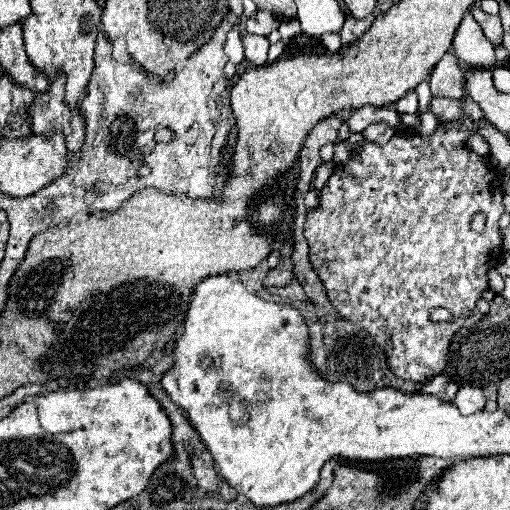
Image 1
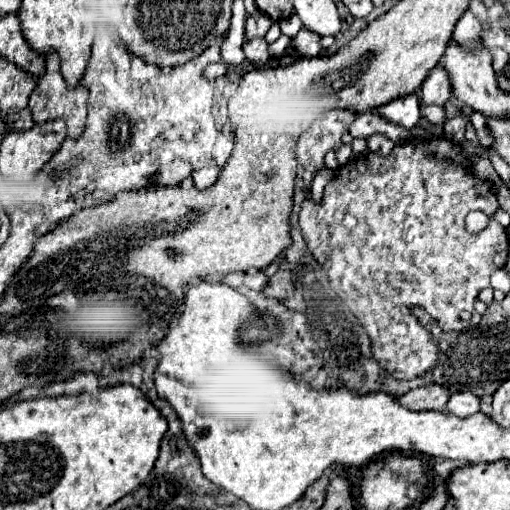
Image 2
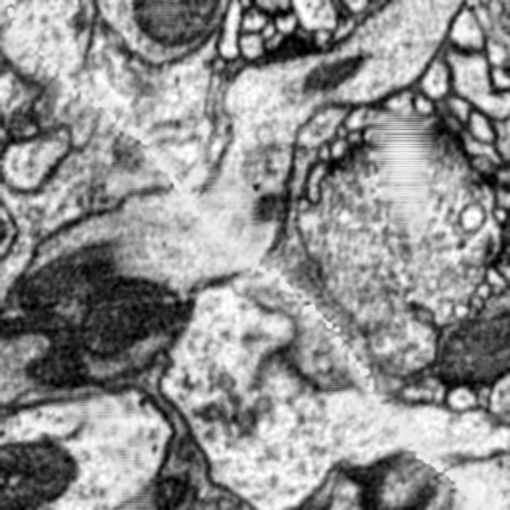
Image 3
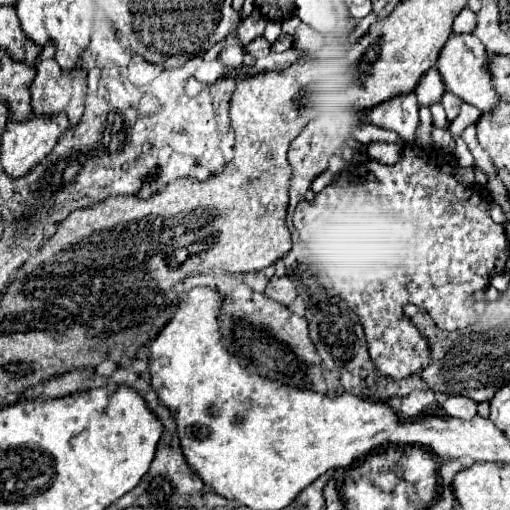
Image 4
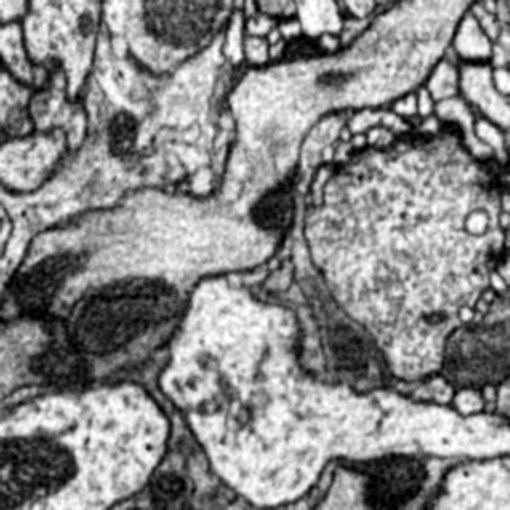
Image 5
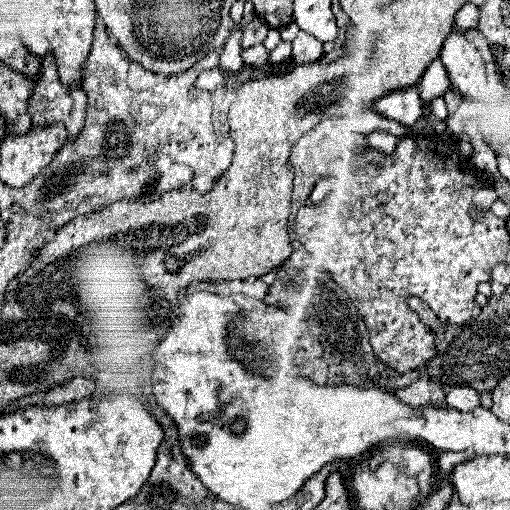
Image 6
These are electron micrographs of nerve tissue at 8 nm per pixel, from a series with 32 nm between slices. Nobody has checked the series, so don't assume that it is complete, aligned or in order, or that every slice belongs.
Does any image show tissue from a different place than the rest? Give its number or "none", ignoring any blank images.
none

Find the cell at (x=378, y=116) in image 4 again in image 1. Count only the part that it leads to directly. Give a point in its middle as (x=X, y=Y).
(x=408, y=105)

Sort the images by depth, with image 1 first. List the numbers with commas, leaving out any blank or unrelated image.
1, 5, 3, 2, 6, 4

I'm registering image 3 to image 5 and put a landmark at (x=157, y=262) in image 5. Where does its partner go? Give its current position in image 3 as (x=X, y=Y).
(x=161, y=266)

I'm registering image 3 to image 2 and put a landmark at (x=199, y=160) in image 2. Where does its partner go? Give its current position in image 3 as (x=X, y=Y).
(x=194, y=156)

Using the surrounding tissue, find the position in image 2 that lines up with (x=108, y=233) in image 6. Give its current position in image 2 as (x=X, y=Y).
(x=109, y=226)

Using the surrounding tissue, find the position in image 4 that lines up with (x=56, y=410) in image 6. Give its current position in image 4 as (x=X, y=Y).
(x=57, y=403)

